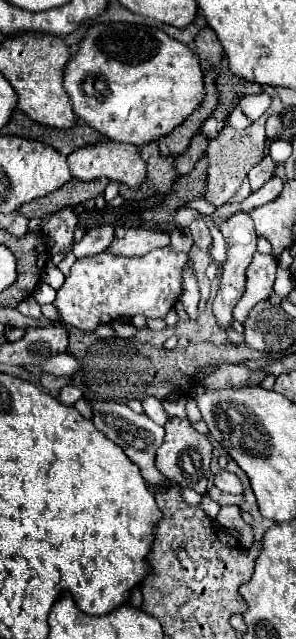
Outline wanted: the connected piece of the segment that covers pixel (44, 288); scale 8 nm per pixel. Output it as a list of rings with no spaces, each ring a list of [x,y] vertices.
[[[41,282],[39,288],[35,290],[33,298],[39,302],[39,304],[51,304],[55,300],[55,290],[47,284],[47,282]]]

